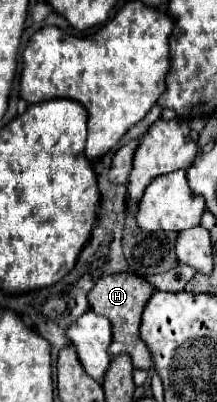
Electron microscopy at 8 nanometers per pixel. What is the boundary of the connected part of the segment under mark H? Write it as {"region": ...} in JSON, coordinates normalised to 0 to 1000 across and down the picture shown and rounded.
{"region":[[[530,679],[530,684],[465,689],[438,704],[438,714],[410,724],[419,769],[447,784],[484,784],[521,808],[521,853],[502,863],[502,878],[512,883],[548,883],[548,878],[604,883],[622,918],[687,918],[696,913],[696,878],[641,838],[650,779],[659,779],[677,749],[696,744],[696,729],[714,729],[714,714],[687,699],[668,699],[613,679]]]}

